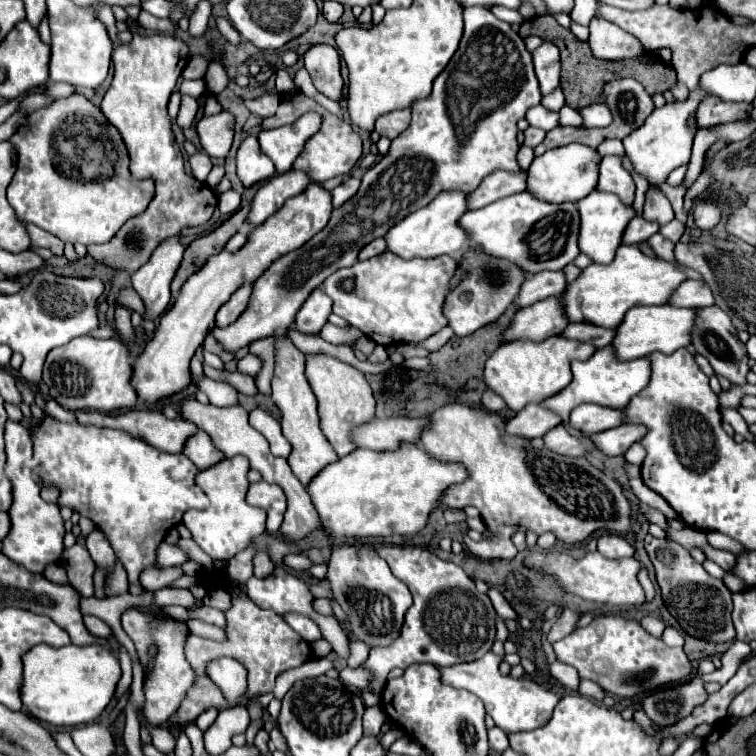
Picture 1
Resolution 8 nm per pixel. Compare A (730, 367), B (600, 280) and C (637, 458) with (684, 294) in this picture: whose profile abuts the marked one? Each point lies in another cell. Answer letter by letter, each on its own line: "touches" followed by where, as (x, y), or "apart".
A: touches (705, 306)
B: touches (676, 289)
C: apart

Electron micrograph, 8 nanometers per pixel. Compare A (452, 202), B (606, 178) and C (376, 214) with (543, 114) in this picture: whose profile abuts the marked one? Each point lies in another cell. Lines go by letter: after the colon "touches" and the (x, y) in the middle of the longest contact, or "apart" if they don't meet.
A: apart
B: apart
C: touches (530, 107)

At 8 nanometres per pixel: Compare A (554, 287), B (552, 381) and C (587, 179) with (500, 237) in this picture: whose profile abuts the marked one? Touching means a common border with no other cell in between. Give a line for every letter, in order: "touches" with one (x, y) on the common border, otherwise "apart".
A: touches (544, 270)
B: apart
C: touches (549, 201)

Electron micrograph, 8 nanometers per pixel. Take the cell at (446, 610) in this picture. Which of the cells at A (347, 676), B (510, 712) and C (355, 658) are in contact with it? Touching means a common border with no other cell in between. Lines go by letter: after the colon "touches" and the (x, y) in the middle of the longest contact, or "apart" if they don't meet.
A: touches (368, 677)
B: touches (466, 661)
C: touches (367, 658)

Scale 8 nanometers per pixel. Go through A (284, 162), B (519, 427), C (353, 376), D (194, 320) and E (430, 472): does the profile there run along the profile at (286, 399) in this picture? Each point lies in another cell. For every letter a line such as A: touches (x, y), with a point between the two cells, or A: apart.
A: apart
B: apart
C: touches (317, 409)
D: apart
E: touches (321, 470)

